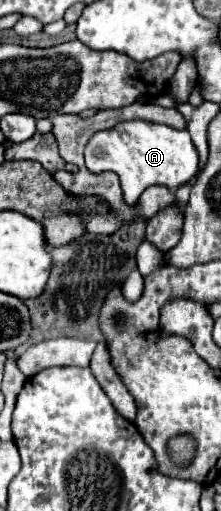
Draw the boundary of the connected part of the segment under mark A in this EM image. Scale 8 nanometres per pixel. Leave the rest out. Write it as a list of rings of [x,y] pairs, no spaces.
[[[130,120],[114,126],[114,130],[96,132],[86,154],[86,166],[90,172],[112,170],[120,176],[126,202],[138,202],[140,194],[148,186],[166,186],[170,190],[188,184],[198,174],[198,150],[192,144],[188,130],[174,130],[164,124],[152,124],[144,120]]]

